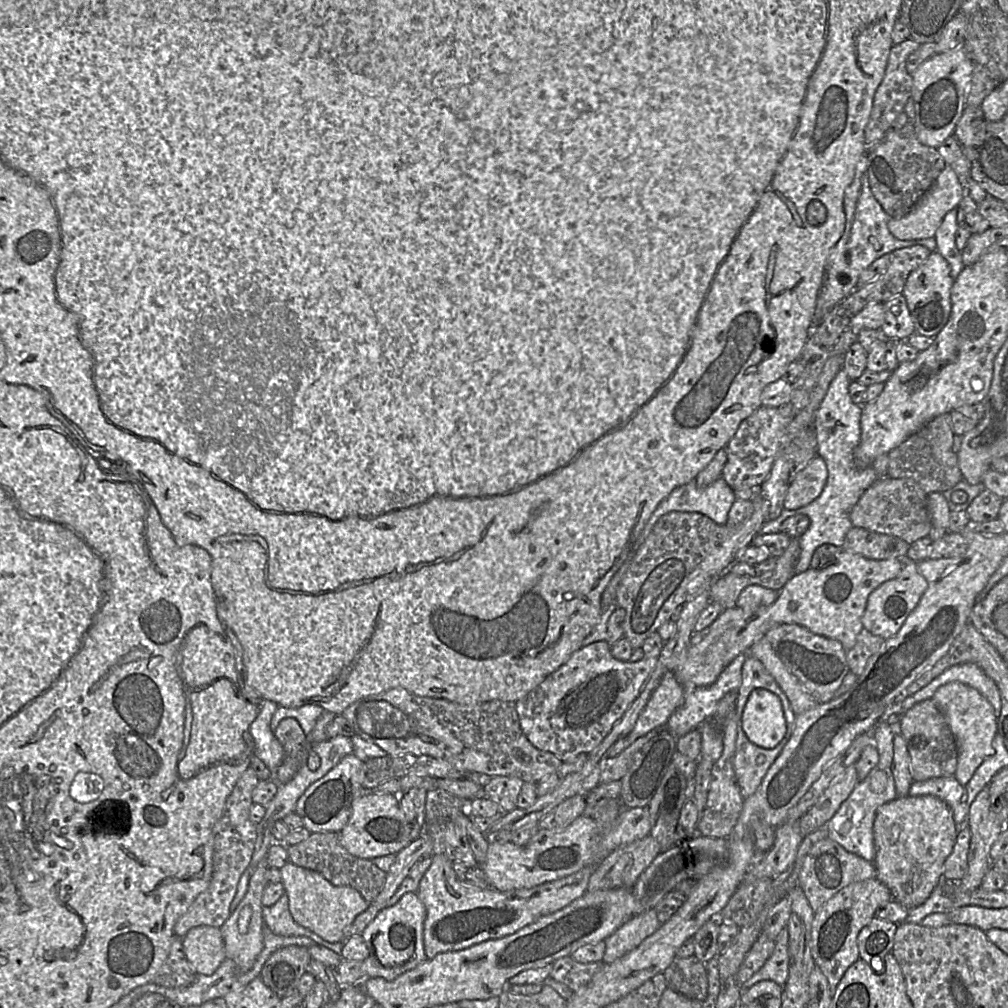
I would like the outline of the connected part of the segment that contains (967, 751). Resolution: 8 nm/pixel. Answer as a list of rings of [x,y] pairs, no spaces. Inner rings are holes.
[[[961,682],[940,686],[931,698],[945,716],[957,745],[956,779],[965,785],[981,763],[994,754],[992,741],[997,734],[997,718],[993,707],[975,688]]]

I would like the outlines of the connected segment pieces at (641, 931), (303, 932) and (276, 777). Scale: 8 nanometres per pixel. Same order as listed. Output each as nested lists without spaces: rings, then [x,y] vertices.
[[[654,908],[633,916],[612,935],[604,939],[605,951],[601,961],[604,964],[614,962],[636,948],[643,940],[652,935],[660,925]]]
[[[287,893],[283,894],[275,904],[263,906],[262,918],[264,924],[276,935],[305,936],[311,938],[316,944],[331,949],[338,955],[341,954],[345,940],[336,943],[328,942],[294,921],[289,911],[289,898]]]
[[[294,718],[283,719],[274,735],[283,746],[284,759],[276,772],[273,772],[272,779],[282,785],[292,780],[305,764],[311,752],[311,744],[299,722]]]

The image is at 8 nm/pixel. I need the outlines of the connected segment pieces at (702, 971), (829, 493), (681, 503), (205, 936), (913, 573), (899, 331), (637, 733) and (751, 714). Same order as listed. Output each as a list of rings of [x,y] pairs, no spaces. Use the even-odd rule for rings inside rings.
[[[697,957],[678,958],[663,972],[667,987],[690,999],[703,1002],[707,997],[708,977],[705,963]]]
[[[841,369],[830,383],[827,393],[815,413],[813,432],[816,437],[817,456],[824,459],[827,470],[827,482],[821,495],[809,505],[797,509],[784,509],[774,521],[766,522],[759,534],[780,533],[782,523],[793,516],[806,515],[810,519],[810,526],[798,540],[801,548],[796,574],[810,569],[815,550],[823,544],[832,544],[842,548],[848,531],[853,527],[850,512],[857,504],[864,492],[877,482],[880,477],[872,466],[858,468],[855,465],[854,452],[861,438],[862,406],[855,404],[849,395],[851,380]]]
[[[721,477],[706,488],[699,488],[696,479],[675,488],[657,506],[636,543],[645,541],[658,520],[670,512],[700,513],[709,517],[718,525],[725,525],[728,513],[736,501],[734,491]]]
[[[201,925],[182,938],[183,951],[198,974],[213,974],[226,959],[224,941],[218,927]]]
[[[906,560],[896,578],[883,583],[870,593],[862,616],[863,628],[885,640],[896,635],[907,617],[919,603],[927,587],[928,583],[918,571],[917,563]]]
[[[900,294],[884,304],[884,322],[880,334],[887,340],[906,342],[915,333],[905,297]]]
[[[666,672],[641,711],[634,728],[624,738],[627,744],[633,743],[652,730],[665,728],[670,716],[683,701],[684,687],[677,682],[675,672]]]
[[[754,689],[742,714],[742,728],[753,744],[765,749],[775,748],[787,732],[779,697],[765,689]]]

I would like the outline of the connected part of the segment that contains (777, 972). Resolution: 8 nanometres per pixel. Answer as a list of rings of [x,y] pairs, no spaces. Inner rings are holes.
[[[787,926],[775,940],[775,949],[770,958],[748,981],[742,984],[741,994],[763,980],[771,980],[784,987],[789,976],[789,933]]]

